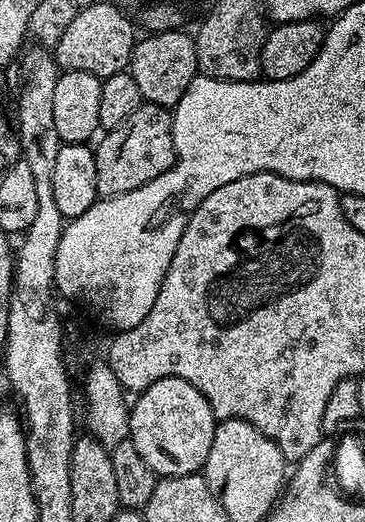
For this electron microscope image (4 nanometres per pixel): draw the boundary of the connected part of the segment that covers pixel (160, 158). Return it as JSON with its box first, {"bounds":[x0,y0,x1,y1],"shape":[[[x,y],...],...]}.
{"bounds":[94,103,175,197],"shape":[[[152,103],[139,106],[137,113],[125,117],[117,129],[102,136],[99,147],[94,148],[97,161],[97,193],[100,197],[110,197],[129,193],[153,177],[161,177],[175,164],[175,146],[173,145],[173,125],[171,111]]]}

